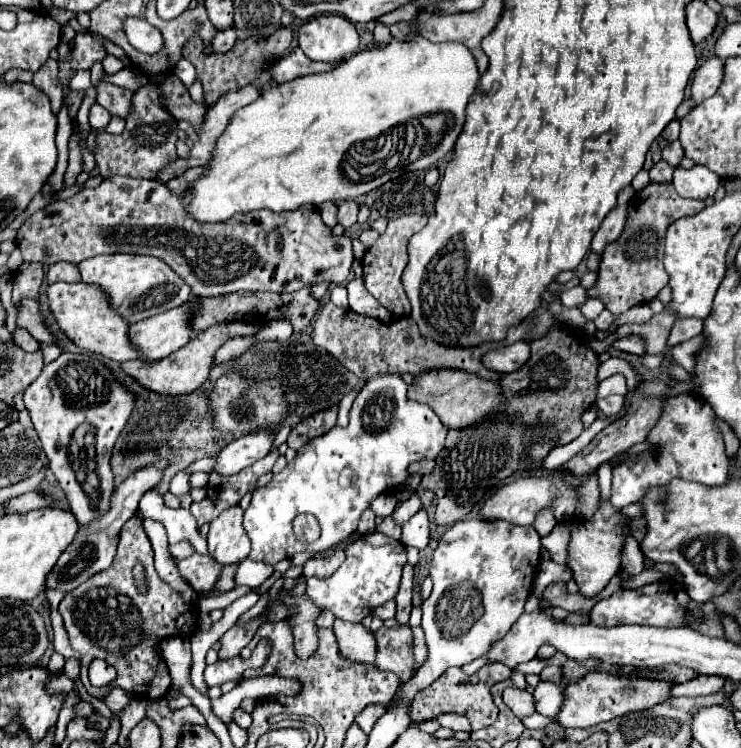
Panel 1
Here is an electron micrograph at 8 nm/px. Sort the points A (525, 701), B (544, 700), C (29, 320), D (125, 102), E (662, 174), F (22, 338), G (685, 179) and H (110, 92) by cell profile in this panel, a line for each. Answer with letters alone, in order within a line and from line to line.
A
B
C
D H
E
F
G

